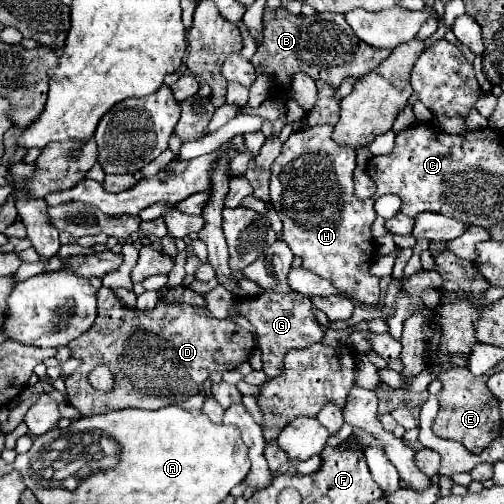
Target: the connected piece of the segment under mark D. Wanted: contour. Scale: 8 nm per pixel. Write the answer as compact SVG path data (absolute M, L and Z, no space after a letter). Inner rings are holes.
M99 288L97 320L69 348L75 358L83 360L65 380L67 404L77 408L81 416L121 408L159 410L165 406L179 406L197 416L205 402L203 382L211 372L235 370L241 362L249 360L255 344L251 332L237 324L223 324L203 306L167 304L159 300L151 312L141 312L137 308L123 308L109 288ZM101 364L109 366L115 374L115 388L111 392L95 390L87 382L89 370Z

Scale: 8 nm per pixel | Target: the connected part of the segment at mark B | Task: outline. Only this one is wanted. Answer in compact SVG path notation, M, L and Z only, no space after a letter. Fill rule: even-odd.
M283 8L275 12L265 12L265 32L255 56L253 66L261 66L263 72L279 88L289 88L295 72L307 72L313 80L323 80L335 88L349 76L365 76L389 58L391 50L379 50L355 36L351 26L345 22L343 14L315 14L315 16L293 16Z

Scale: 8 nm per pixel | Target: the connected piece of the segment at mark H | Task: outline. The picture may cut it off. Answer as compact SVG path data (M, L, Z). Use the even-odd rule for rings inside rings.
M313 126L309 130L293 132L283 144L281 154L273 162L271 170L271 204L277 210L283 230L281 240L293 250L295 256L303 260L303 266L321 278L331 280L335 288L359 298L365 304L379 302L379 278L369 274L369 266L375 258L375 238L371 234L371 224L375 220L373 200L359 200L353 194L353 170L355 170L355 150L339 146L331 140L333 126Z

